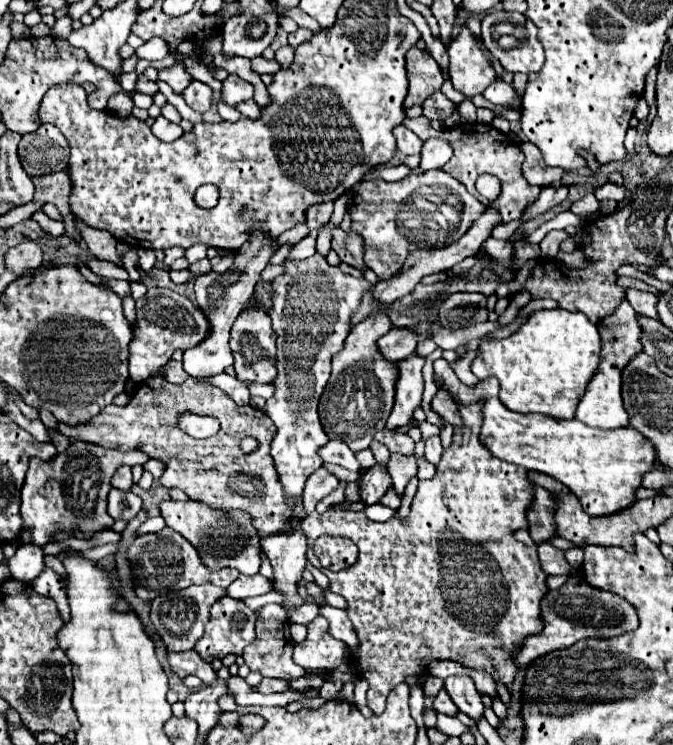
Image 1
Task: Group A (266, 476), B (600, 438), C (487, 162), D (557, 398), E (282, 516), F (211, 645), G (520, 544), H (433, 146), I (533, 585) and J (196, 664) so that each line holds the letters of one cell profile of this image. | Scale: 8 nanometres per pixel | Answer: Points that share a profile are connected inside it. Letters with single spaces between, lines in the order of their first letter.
A E
B
C
D
F
G I
H
J

